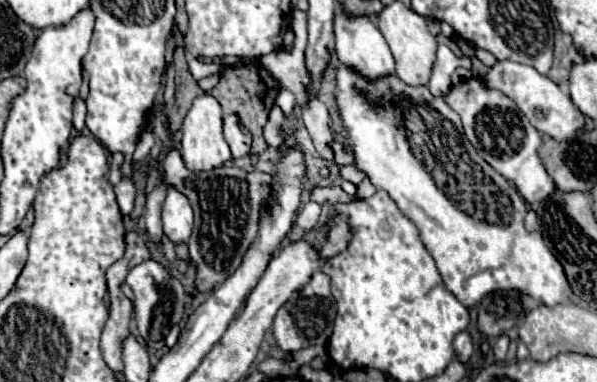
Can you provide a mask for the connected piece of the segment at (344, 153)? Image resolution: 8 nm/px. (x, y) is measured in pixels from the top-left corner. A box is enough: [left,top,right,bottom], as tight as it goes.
[329,140,354,165]

